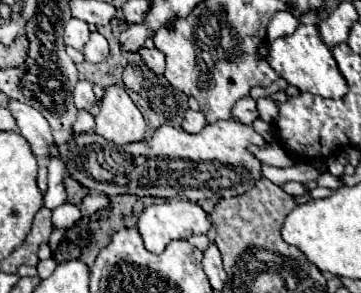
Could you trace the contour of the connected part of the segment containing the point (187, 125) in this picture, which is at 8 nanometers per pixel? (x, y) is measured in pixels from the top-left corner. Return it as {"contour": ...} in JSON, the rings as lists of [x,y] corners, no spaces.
{"contour":[[[188,110],[184,120],[182,120],[182,130],[184,132],[190,132],[190,134],[198,134],[202,128],[206,126],[206,118],[202,112],[194,112],[194,110]]]}

